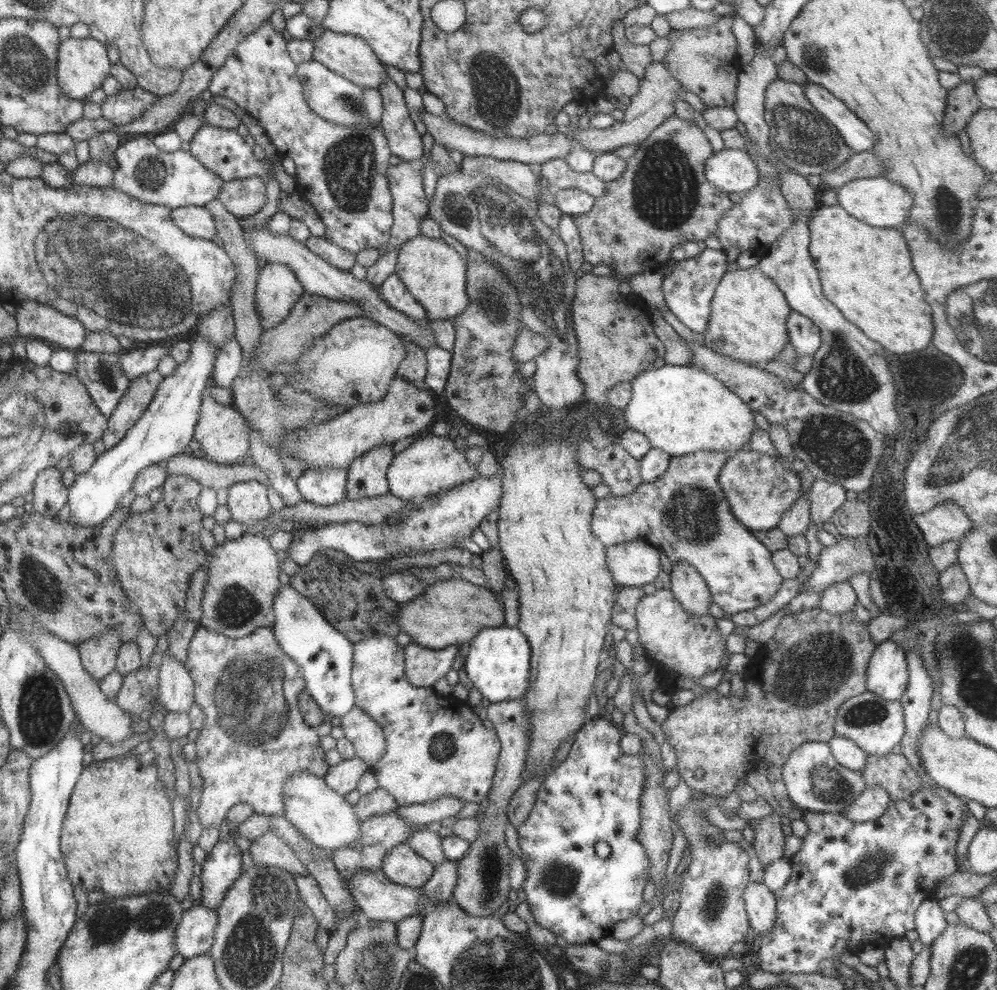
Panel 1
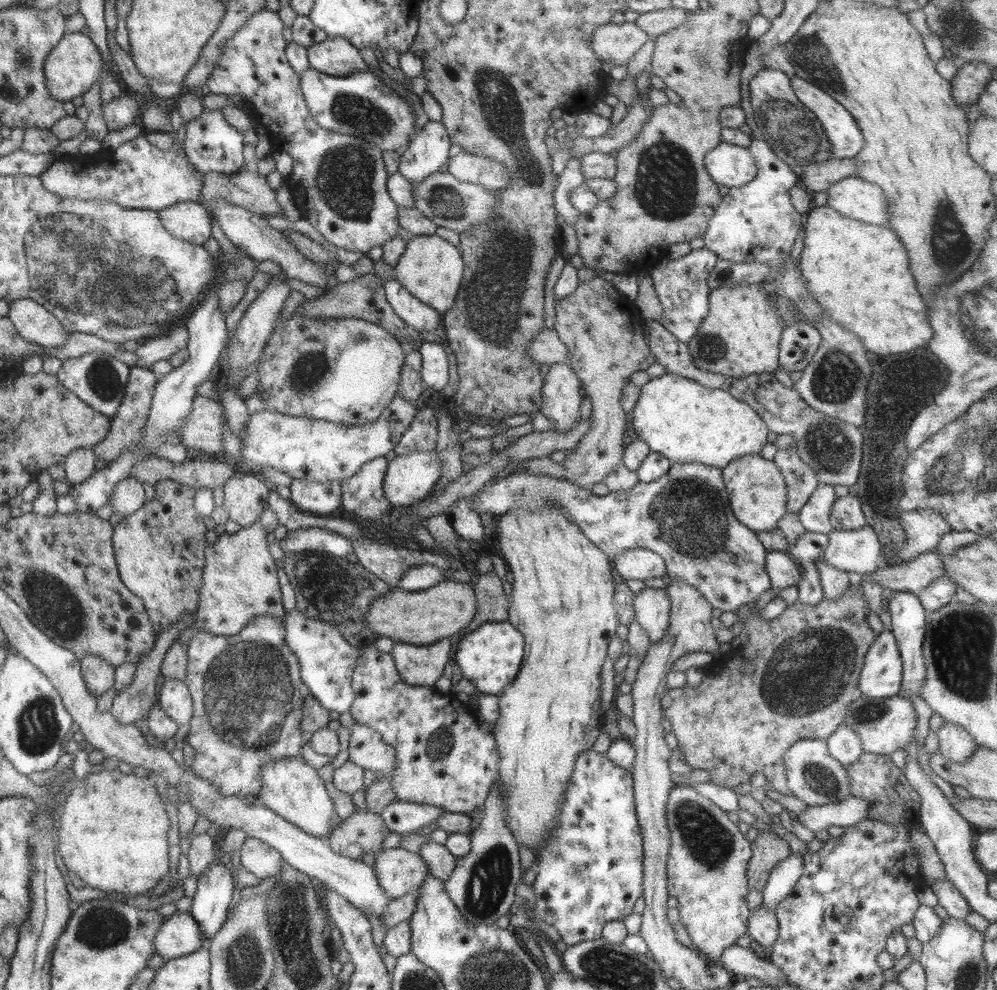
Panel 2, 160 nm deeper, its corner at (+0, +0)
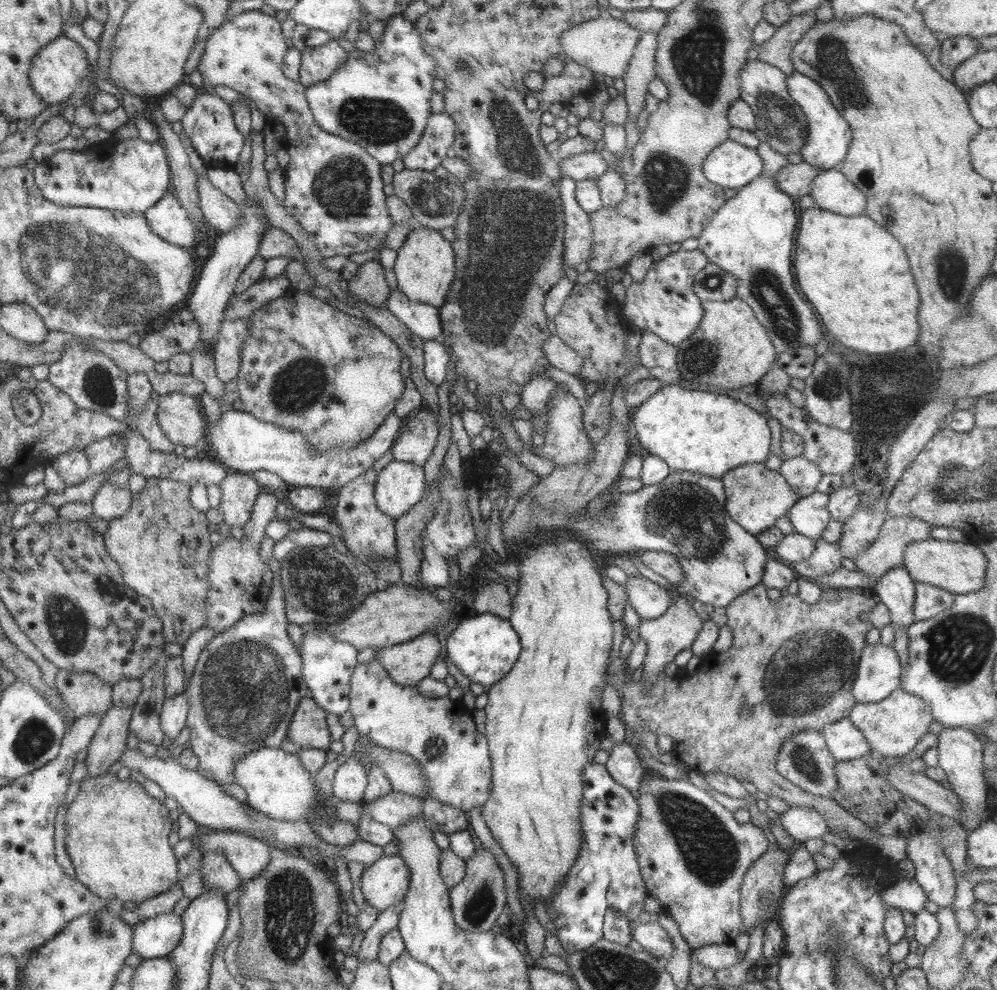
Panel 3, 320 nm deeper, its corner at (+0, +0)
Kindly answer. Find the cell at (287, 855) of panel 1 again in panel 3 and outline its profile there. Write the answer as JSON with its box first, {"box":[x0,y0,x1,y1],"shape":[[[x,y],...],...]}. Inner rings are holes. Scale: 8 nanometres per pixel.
{"box":[193,827,272,878],"shape":[[[202,827],[193,841],[203,855],[222,851],[227,864],[240,878],[254,878],[270,864],[272,848],[242,831]]]}

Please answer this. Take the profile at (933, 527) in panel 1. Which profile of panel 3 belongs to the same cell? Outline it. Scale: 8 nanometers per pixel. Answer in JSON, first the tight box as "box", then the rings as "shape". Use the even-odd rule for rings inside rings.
{"box":[851,516,931,579],"shape":[[[887,516],[880,527],[878,536],[861,552],[851,559],[856,564],[856,569],[868,577],[880,579],[892,571],[892,568],[904,567],[903,558],[907,546],[911,542],[930,539],[931,524],[914,518],[913,516],[890,517]]]}

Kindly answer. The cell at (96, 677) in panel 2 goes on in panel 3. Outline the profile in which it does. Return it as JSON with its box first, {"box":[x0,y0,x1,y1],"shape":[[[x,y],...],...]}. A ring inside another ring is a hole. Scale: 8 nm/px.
{"box":[55,669,112,719],"shape":[[[59,669],[55,685],[76,719],[92,714],[103,715],[112,707],[112,685],[100,680],[93,672]]]}

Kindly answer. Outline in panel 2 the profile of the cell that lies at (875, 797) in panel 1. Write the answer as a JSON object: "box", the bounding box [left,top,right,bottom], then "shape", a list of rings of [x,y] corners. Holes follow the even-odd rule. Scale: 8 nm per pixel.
{"box":[795,797,868,833],"shape":[[[851,797],[842,802],[830,802],[824,806],[808,806],[799,816],[795,816],[804,827],[814,833],[827,830],[830,826],[840,826],[844,829],[866,819],[868,803]]]}

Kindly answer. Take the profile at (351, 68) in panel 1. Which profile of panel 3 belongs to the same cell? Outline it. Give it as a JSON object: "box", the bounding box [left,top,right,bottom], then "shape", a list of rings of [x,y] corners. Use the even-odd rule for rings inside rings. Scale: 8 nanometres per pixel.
{"box":[299,39,349,88],"shape":[[[334,39],[322,46],[304,49],[301,51],[299,83],[308,88],[317,82],[330,79],[348,57],[349,53]]]}

